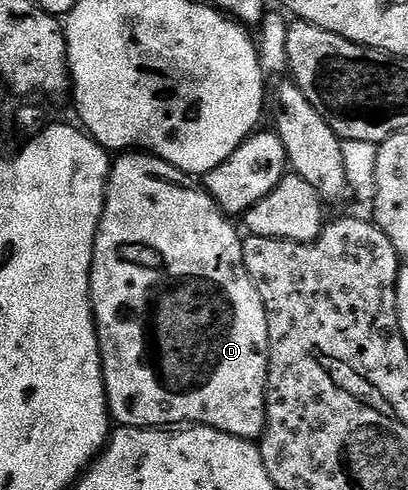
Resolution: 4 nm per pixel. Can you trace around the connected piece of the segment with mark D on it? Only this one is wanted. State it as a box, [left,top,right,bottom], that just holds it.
[90,153,270,440]

